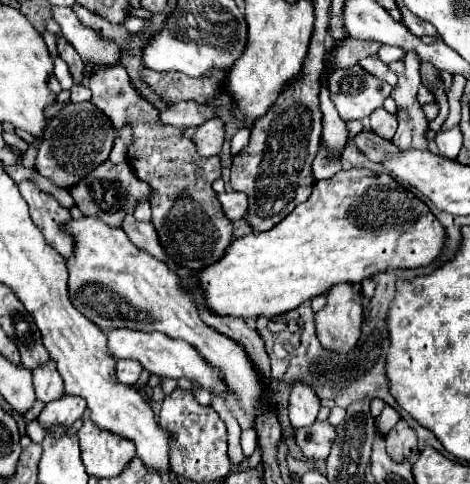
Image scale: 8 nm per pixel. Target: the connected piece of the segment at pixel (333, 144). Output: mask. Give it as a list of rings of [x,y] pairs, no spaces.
[[[326,75],[322,77],[322,89],[320,89],[320,109],[324,113],[324,131],[322,131],[322,145],[328,147],[334,153],[342,153],[346,139],[348,139],[348,129],[346,123],[340,119],[334,103],[330,101],[328,89],[326,89]]]

